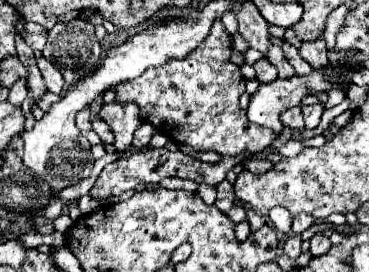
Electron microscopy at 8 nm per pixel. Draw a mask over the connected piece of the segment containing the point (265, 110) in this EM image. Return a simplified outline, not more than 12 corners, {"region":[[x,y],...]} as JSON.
{"region":[[324,67],[276,79],[250,95],[246,111],[256,125],[284,129],[280,115],[314,91],[338,89]]}

